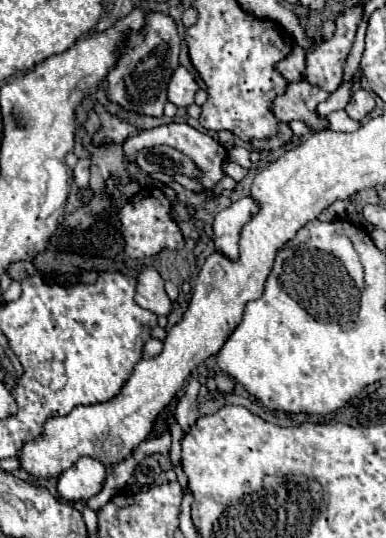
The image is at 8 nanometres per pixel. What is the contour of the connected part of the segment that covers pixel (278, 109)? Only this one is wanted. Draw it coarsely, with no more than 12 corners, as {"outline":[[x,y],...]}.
{"outline":[[307,80],[289,82],[273,100],[279,122],[303,120],[327,128],[315,114],[319,98],[329,94]]}

